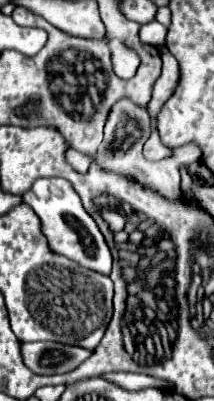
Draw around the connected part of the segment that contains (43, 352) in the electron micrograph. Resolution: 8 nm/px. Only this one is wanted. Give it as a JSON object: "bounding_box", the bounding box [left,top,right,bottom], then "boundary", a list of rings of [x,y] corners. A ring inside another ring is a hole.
{"bounding_box":[20,343,90,375],"boundary":[[[22,343],[20,347],[24,365],[40,375],[68,373],[90,357],[88,349],[64,343]]]}

